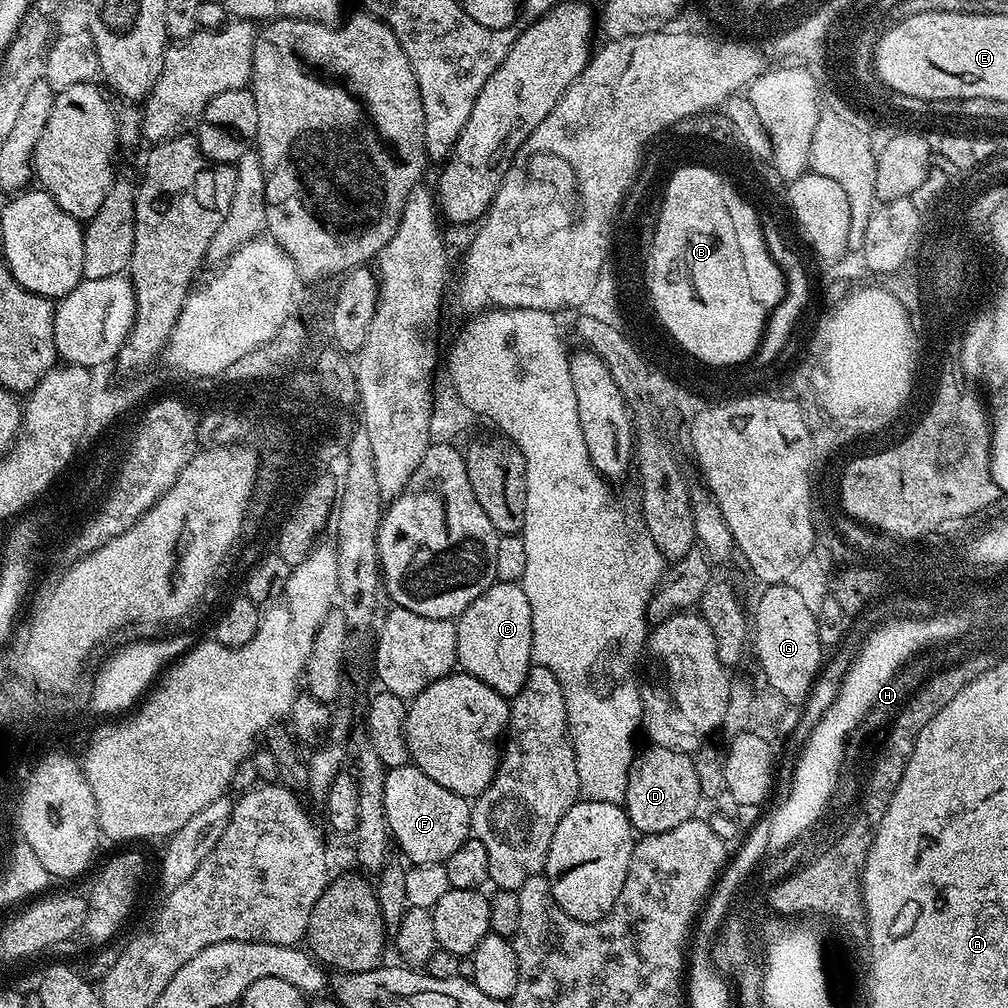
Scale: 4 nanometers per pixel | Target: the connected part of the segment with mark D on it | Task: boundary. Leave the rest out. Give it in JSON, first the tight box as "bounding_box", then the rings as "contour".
{"bounding_box":[622,746,702,836],"contour":[[[648,746],[632,757],[626,794],[622,805],[637,833],[649,836],[674,830],[682,822],[697,815],[696,807],[702,804],[698,786],[698,770],[694,770],[692,756],[687,752]]]}

